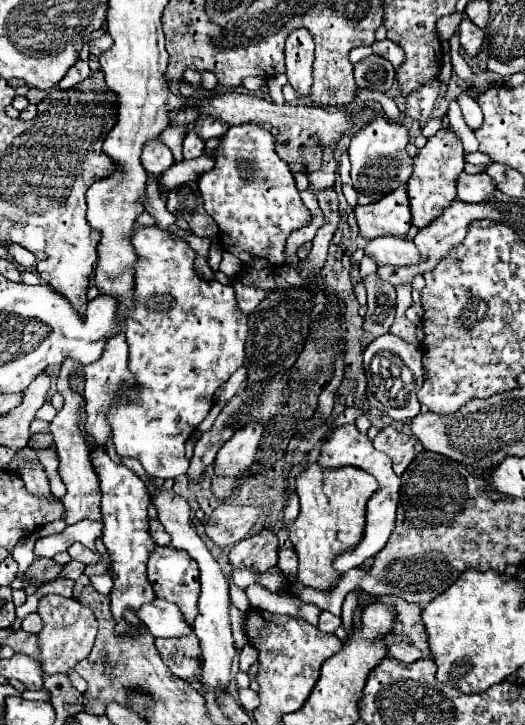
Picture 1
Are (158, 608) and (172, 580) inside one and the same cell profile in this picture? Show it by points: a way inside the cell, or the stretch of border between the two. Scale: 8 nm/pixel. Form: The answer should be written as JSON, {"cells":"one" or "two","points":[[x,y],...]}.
{"cells":"two","points":[[156,598],[166,599],[169,603],[177,605],[183,614],[184,622],[192,626]]}

